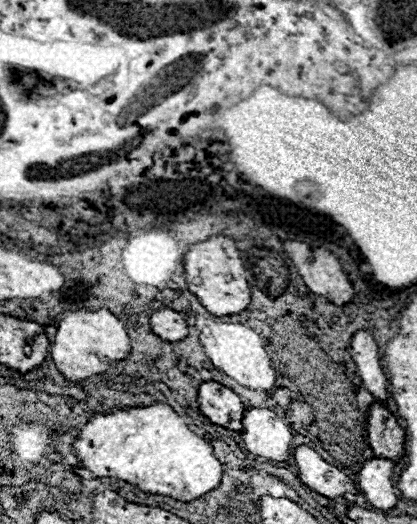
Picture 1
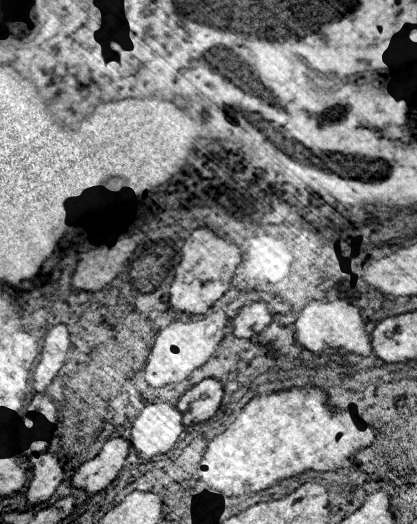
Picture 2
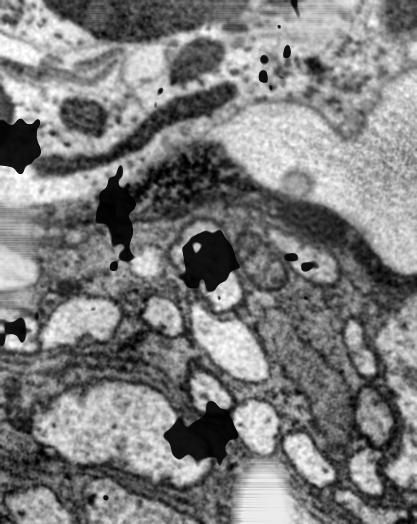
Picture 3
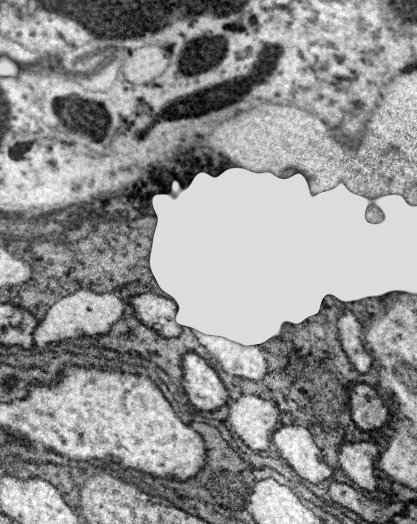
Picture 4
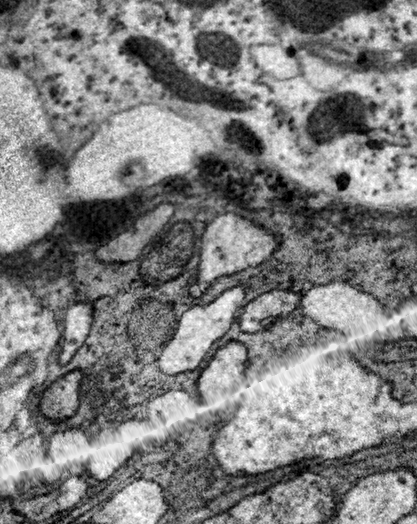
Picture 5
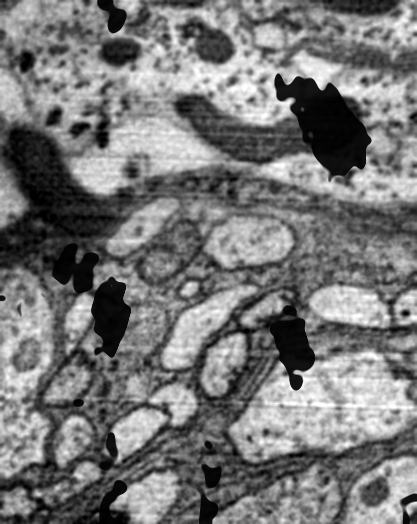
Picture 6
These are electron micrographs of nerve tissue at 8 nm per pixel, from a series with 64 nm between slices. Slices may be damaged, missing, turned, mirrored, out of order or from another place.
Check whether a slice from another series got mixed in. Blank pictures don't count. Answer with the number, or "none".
none

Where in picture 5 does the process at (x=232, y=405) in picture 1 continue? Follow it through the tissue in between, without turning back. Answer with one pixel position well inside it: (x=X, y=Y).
(x=220, y=381)

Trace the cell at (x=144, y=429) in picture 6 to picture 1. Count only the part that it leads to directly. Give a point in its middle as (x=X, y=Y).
(x=328, y=481)

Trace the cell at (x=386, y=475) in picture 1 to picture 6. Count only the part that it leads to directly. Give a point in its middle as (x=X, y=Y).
(x=75, y=434)

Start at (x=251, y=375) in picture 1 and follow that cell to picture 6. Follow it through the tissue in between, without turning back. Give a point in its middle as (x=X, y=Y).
(x=188, y=332)

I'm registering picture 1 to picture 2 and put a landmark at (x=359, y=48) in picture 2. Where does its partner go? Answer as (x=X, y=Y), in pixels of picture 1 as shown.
(x=57, y=48)

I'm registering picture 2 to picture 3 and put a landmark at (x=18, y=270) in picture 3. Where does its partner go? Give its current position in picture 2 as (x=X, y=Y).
(x=398, y=270)

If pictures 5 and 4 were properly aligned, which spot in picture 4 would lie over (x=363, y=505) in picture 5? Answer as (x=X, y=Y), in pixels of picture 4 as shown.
(x=48, y=503)

